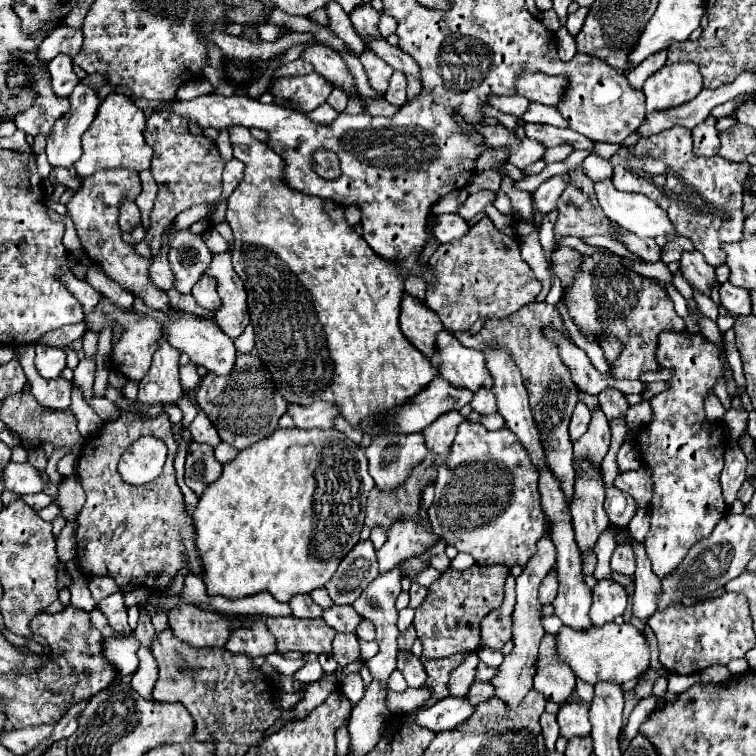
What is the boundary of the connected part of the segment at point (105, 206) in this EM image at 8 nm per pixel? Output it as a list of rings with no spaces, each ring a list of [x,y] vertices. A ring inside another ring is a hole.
[[[98,172],[98,176],[90,176],[90,180],[82,180],[82,188],[74,194],[68,204],[68,216],[74,220],[76,232],[82,240],[82,248],[86,248],[88,256],[98,262],[110,278],[120,282],[132,294],[138,294],[148,306],[156,310],[168,312],[168,298],[162,290],[154,288],[148,282],[148,266],[150,260],[140,258],[134,248],[120,238],[118,226],[118,206],[122,198],[134,200],[140,194],[140,178],[134,172]]]

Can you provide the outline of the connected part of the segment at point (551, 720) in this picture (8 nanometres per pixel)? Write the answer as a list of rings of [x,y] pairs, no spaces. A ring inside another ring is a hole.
[[[544,712],[544,714],[540,716],[540,726],[542,726],[544,740],[546,740],[546,748],[548,748],[548,750],[554,750],[554,744],[556,744],[556,738],[558,738],[558,722],[556,722],[556,714]]]

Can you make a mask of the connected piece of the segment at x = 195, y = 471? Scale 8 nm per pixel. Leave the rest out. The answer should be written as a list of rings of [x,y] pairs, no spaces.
[[[192,442],[186,456],[186,474],[184,480],[188,488],[196,492],[196,496],[202,496],[208,484],[218,480],[222,474],[222,464],[214,458],[214,448],[208,444]]]

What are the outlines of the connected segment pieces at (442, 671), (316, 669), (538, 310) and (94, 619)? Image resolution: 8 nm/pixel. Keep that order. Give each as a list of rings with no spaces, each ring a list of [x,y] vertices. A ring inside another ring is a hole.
[[[462,652],[458,656],[448,656],[448,658],[442,658],[442,660],[426,660],[422,656],[422,662],[426,664],[426,672],[428,672],[426,686],[430,686],[434,690],[432,698],[426,704],[434,704],[436,698],[446,698],[448,696],[446,682],[448,682],[450,670],[454,670],[456,666],[460,666],[466,660],[466,656],[470,656],[470,654],[472,652]]]
[[[308,662],[304,668],[300,668],[298,672],[292,674],[292,678],[298,682],[316,682],[320,676],[322,676],[320,662]]]
[[[530,302],[508,318],[486,322],[482,330],[474,336],[470,332],[460,332],[454,336],[468,348],[476,350],[476,346],[479,346],[482,352],[486,352],[492,342],[502,344],[502,348],[514,358],[526,390],[528,390],[528,396],[530,396],[530,408],[532,408],[534,422],[536,422],[542,448],[544,448],[544,462],[548,470],[558,478],[560,488],[566,496],[566,502],[570,502],[574,494],[574,468],[572,468],[574,454],[572,454],[572,440],[568,434],[568,424],[570,424],[574,404],[578,402],[578,388],[570,380],[570,372],[560,360],[558,348],[554,348],[552,340],[546,340],[546,336],[542,336],[542,328],[546,328],[546,324],[554,324],[554,328],[564,328],[562,318],[552,304]]]
[[[94,608],[92,612],[88,612],[88,616],[90,616],[90,624],[94,626],[94,628],[98,628],[100,630],[100,634],[102,636],[116,636],[114,632],[112,632],[112,628],[108,628],[108,622],[106,622],[106,618]]]

